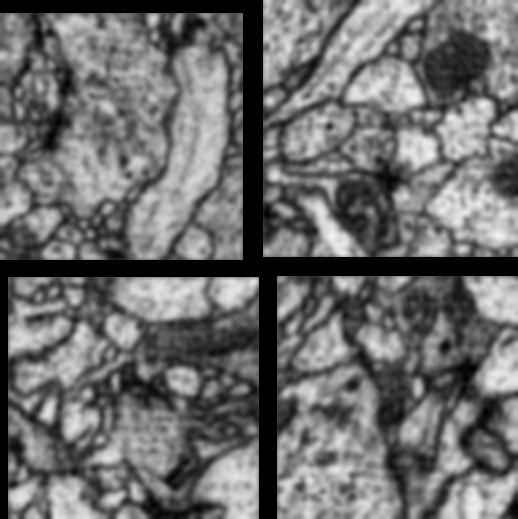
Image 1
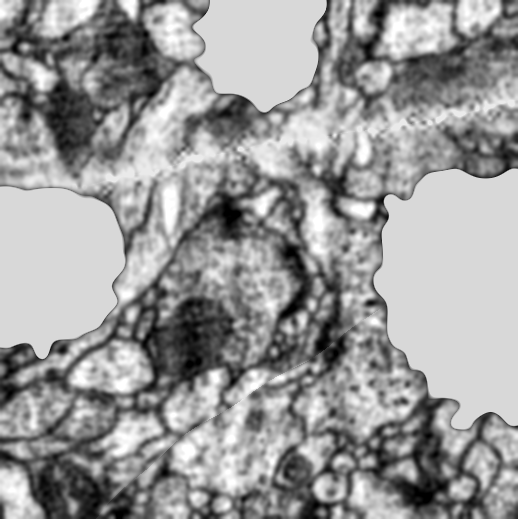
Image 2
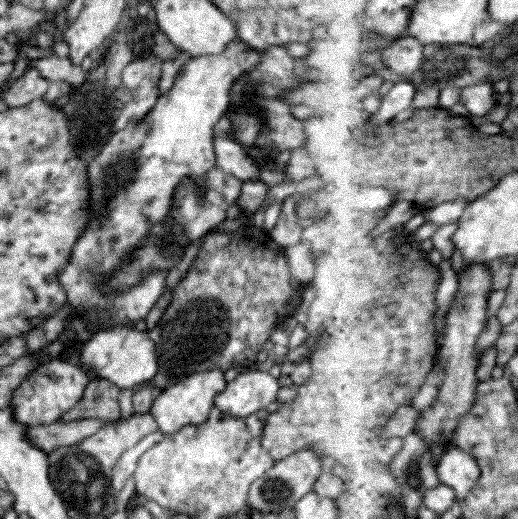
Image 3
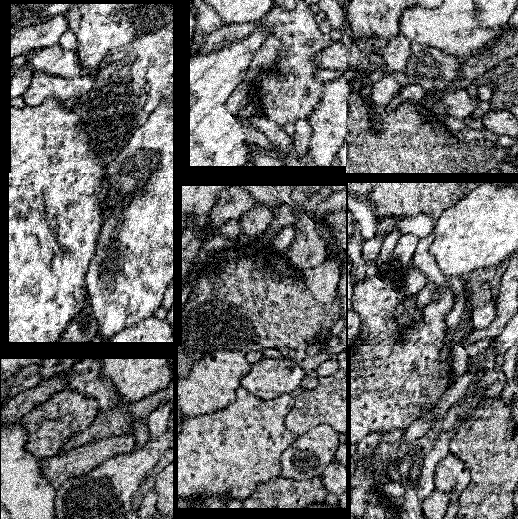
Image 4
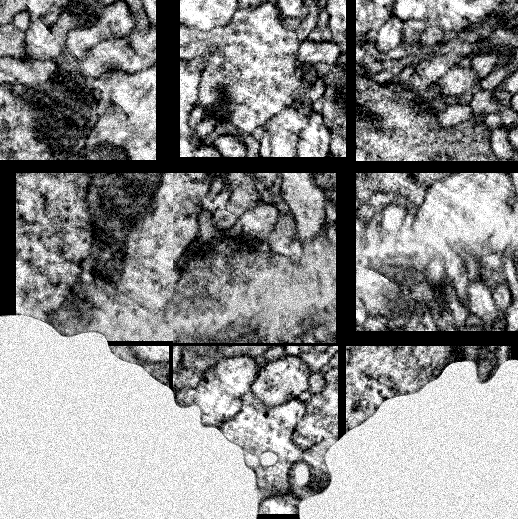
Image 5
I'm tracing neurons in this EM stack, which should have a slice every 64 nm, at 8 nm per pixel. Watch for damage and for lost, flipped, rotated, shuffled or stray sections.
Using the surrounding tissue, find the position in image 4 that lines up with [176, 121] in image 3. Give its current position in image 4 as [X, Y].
[214, 114]

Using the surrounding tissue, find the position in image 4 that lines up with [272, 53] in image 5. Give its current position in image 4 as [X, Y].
[309, 49]

